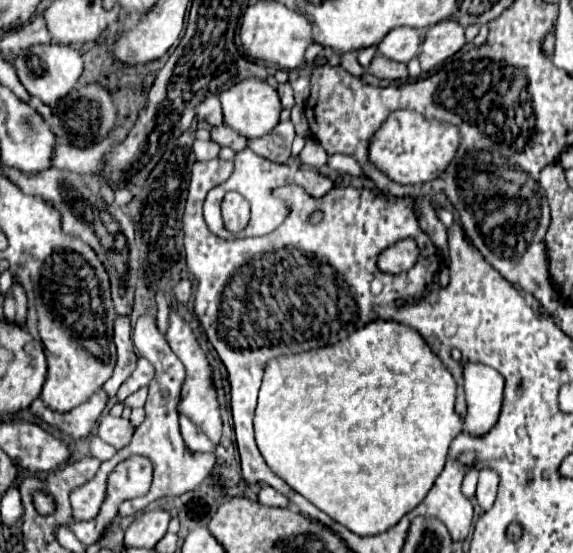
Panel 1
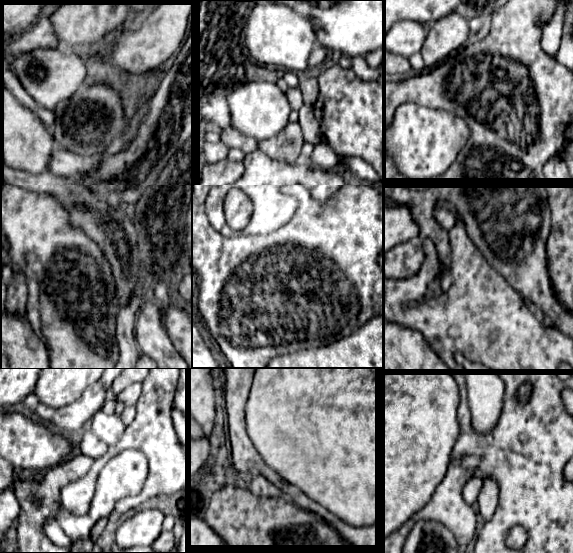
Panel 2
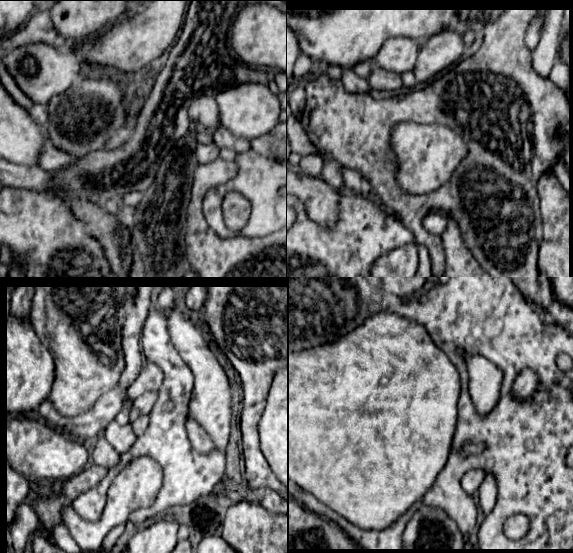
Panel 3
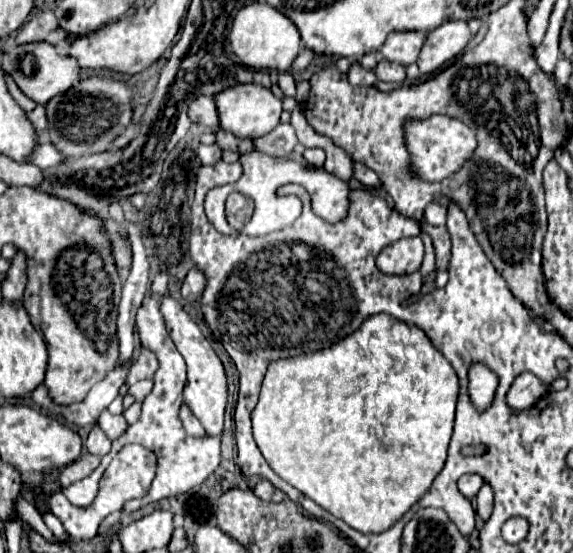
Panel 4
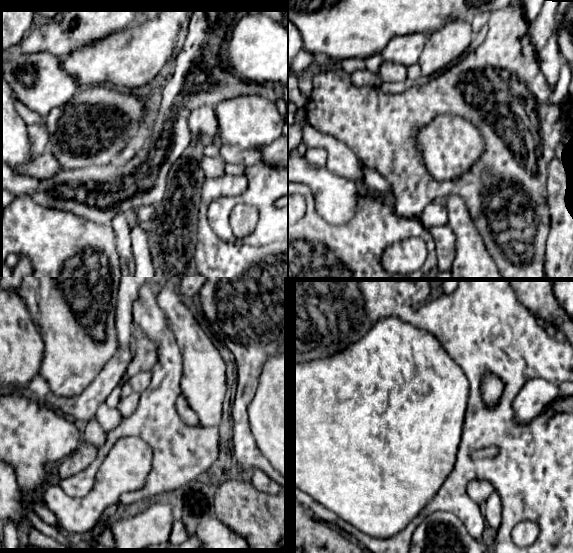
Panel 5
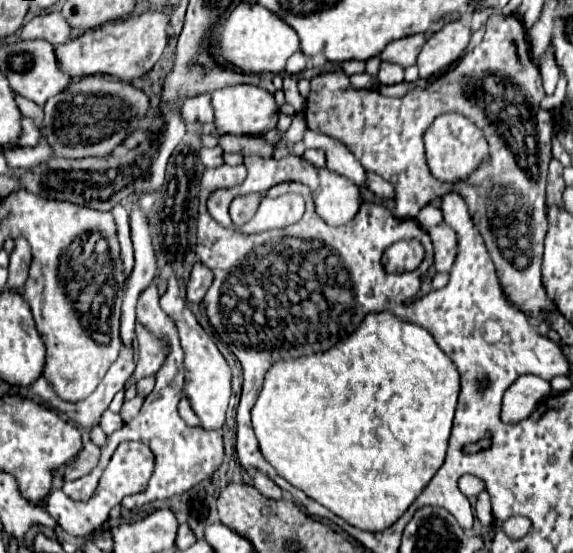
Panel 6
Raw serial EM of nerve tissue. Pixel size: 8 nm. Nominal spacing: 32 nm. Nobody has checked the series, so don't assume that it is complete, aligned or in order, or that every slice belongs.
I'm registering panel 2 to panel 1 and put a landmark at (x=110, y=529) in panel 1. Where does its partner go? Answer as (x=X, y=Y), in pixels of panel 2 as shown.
(x=103, y=527)

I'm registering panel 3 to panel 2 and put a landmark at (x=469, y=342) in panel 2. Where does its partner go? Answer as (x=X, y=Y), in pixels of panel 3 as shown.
(x=468, y=334)

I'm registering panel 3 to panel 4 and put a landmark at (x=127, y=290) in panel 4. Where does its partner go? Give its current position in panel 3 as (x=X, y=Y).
(x=134, y=300)

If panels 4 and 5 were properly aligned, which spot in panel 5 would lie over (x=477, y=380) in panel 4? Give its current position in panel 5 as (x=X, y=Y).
(x=486, y=385)

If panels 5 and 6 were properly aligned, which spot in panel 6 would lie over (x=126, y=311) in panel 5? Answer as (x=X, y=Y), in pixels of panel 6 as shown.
(x=129, y=317)

